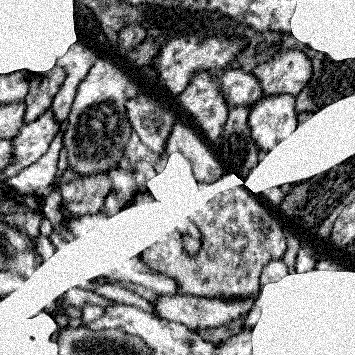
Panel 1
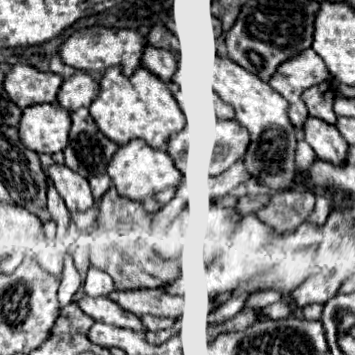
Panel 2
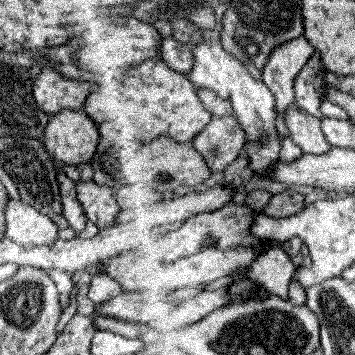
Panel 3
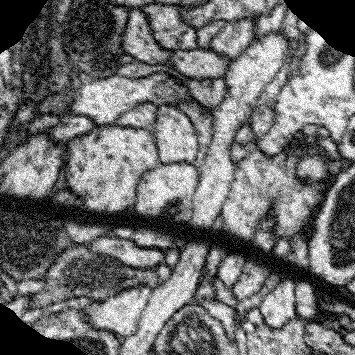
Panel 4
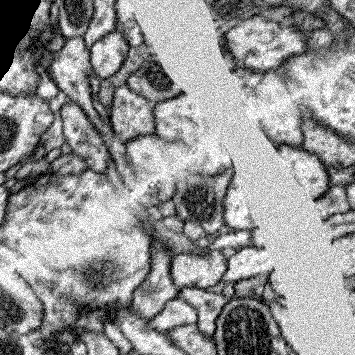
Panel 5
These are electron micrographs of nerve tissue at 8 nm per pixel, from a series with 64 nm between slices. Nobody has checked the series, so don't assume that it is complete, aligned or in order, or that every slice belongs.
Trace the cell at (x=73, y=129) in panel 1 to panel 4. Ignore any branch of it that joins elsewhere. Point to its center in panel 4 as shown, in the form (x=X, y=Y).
(x=103, y=100)

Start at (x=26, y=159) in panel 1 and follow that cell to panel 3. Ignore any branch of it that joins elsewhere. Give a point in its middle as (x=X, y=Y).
(x=305, y=132)

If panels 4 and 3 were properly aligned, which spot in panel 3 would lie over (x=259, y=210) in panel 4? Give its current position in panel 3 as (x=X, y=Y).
(x=218, y=249)

